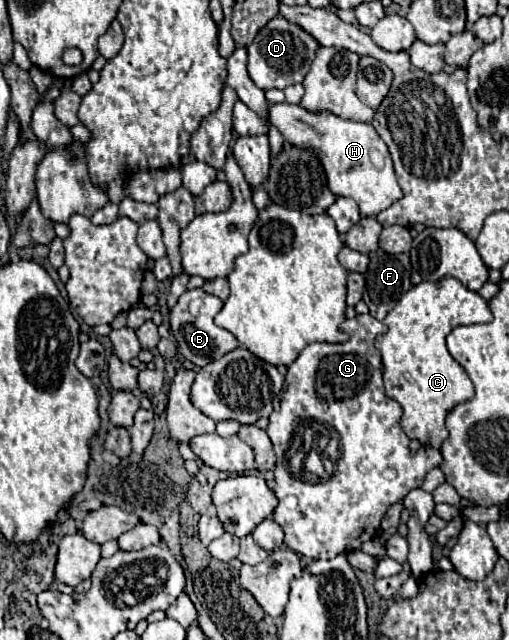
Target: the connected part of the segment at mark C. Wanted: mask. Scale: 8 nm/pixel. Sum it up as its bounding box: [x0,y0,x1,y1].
[376,276,492,448]

